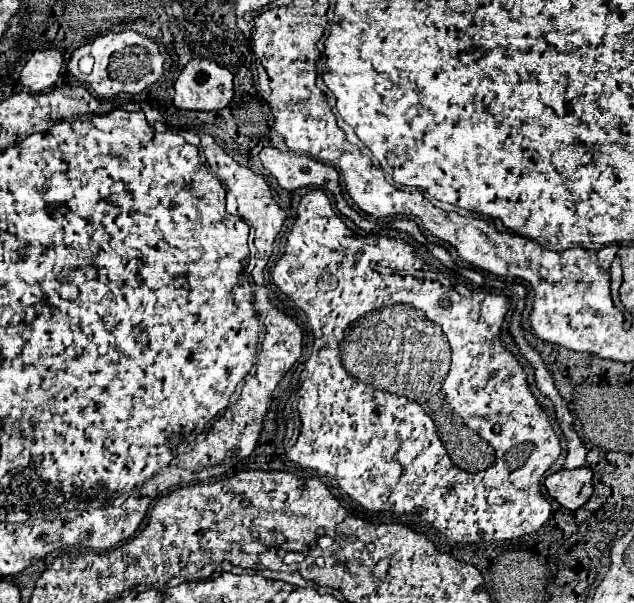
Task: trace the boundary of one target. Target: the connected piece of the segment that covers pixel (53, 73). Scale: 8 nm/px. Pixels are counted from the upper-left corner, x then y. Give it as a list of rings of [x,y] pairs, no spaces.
[[[56,48],[36,52],[36,54],[32,54],[32,58],[26,62],[26,66],[22,70],[22,84],[30,92],[42,92],[56,82],[58,74],[62,70],[62,64],[64,64],[62,52]]]

